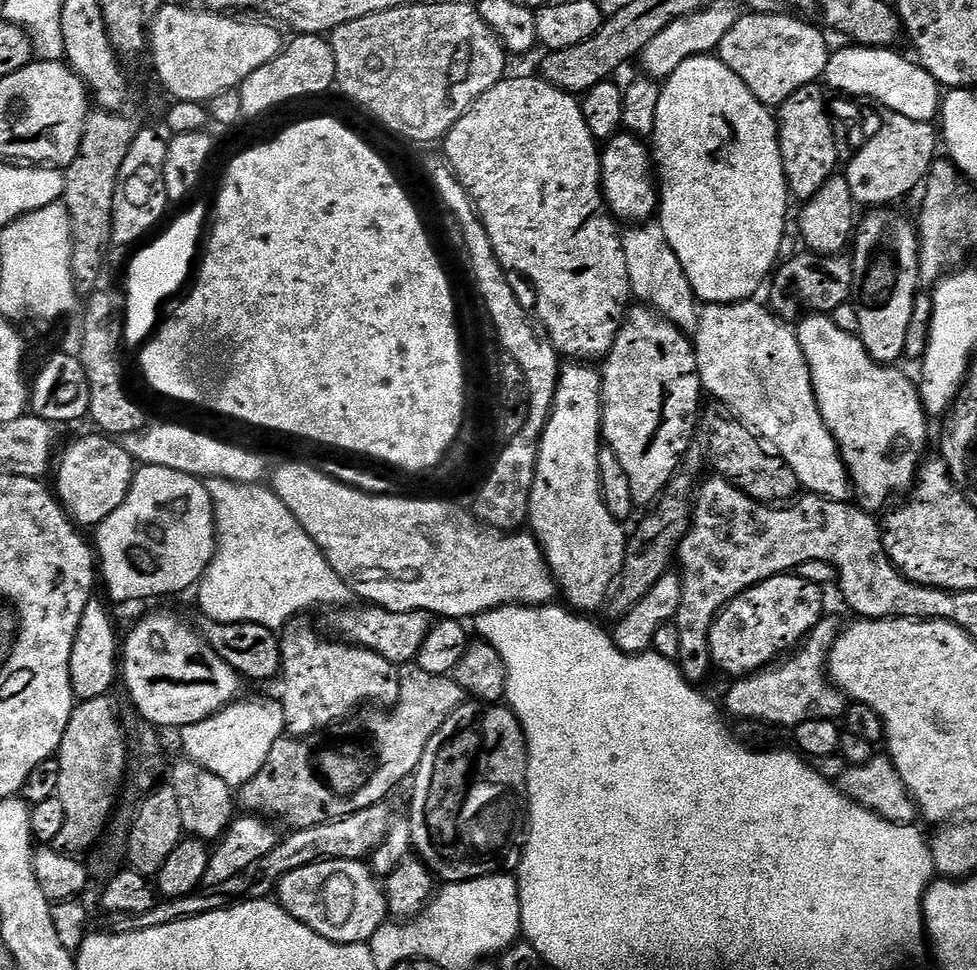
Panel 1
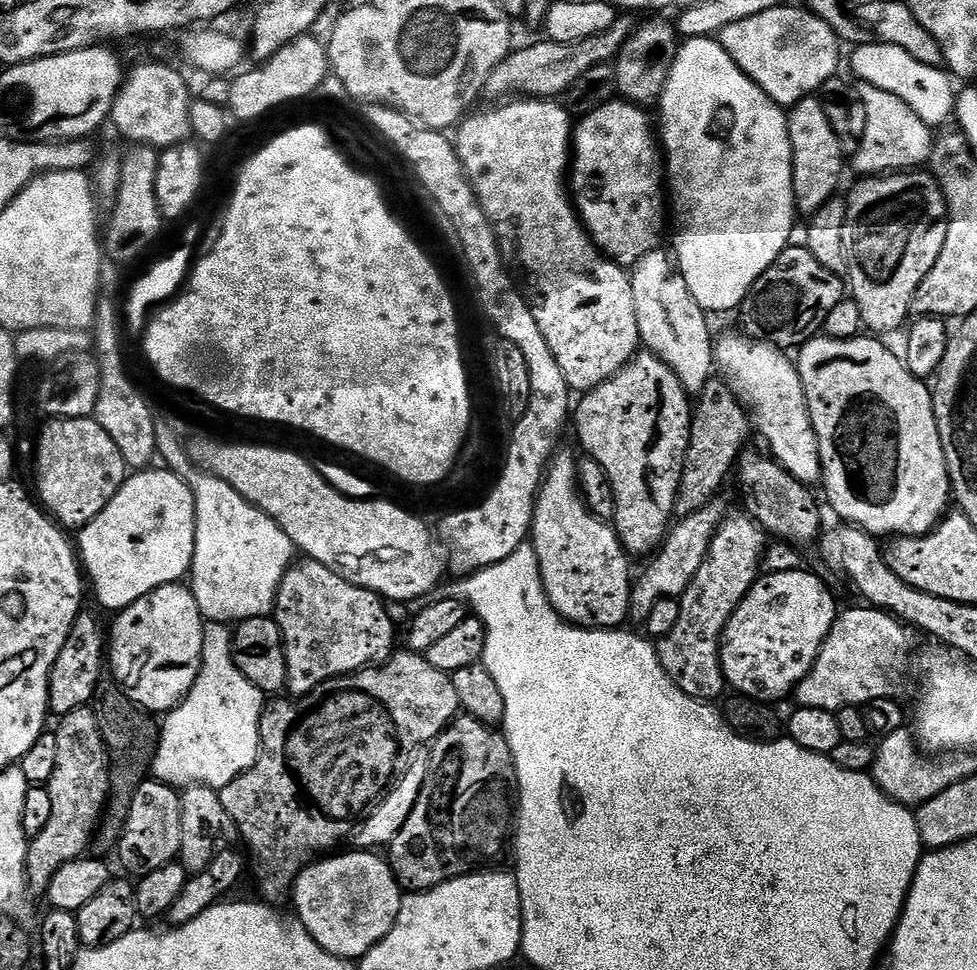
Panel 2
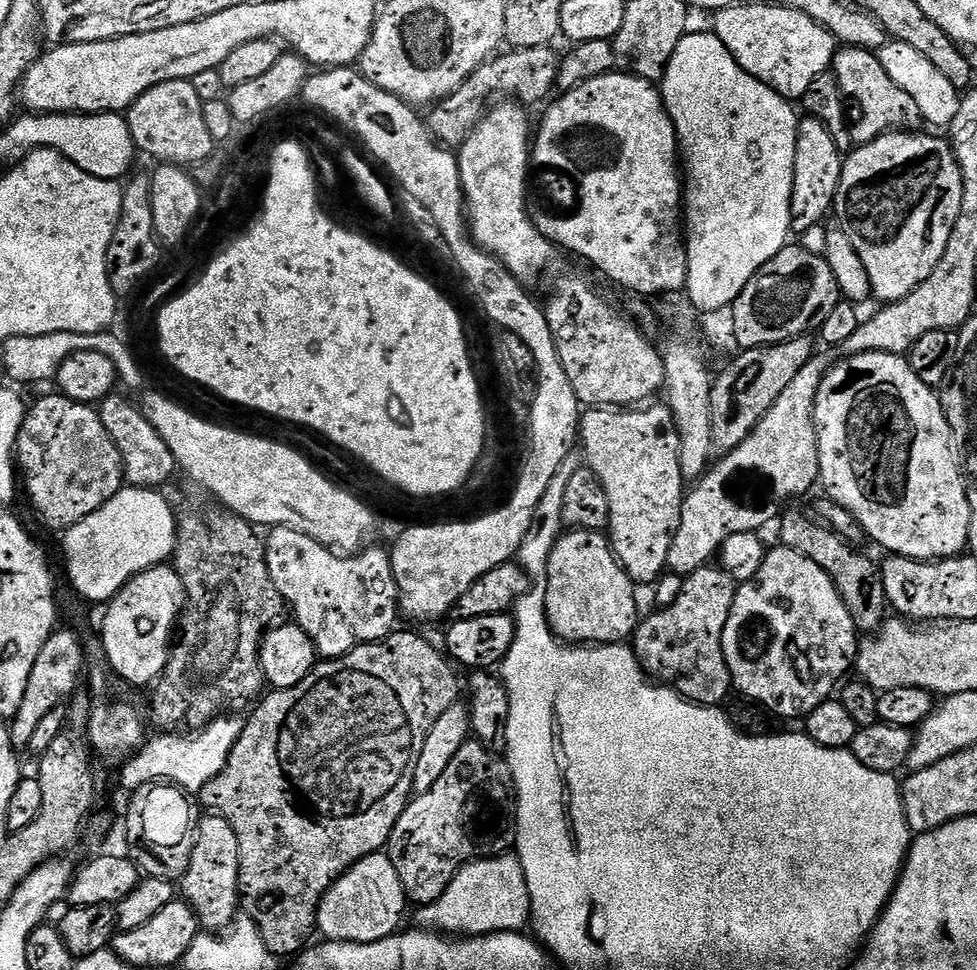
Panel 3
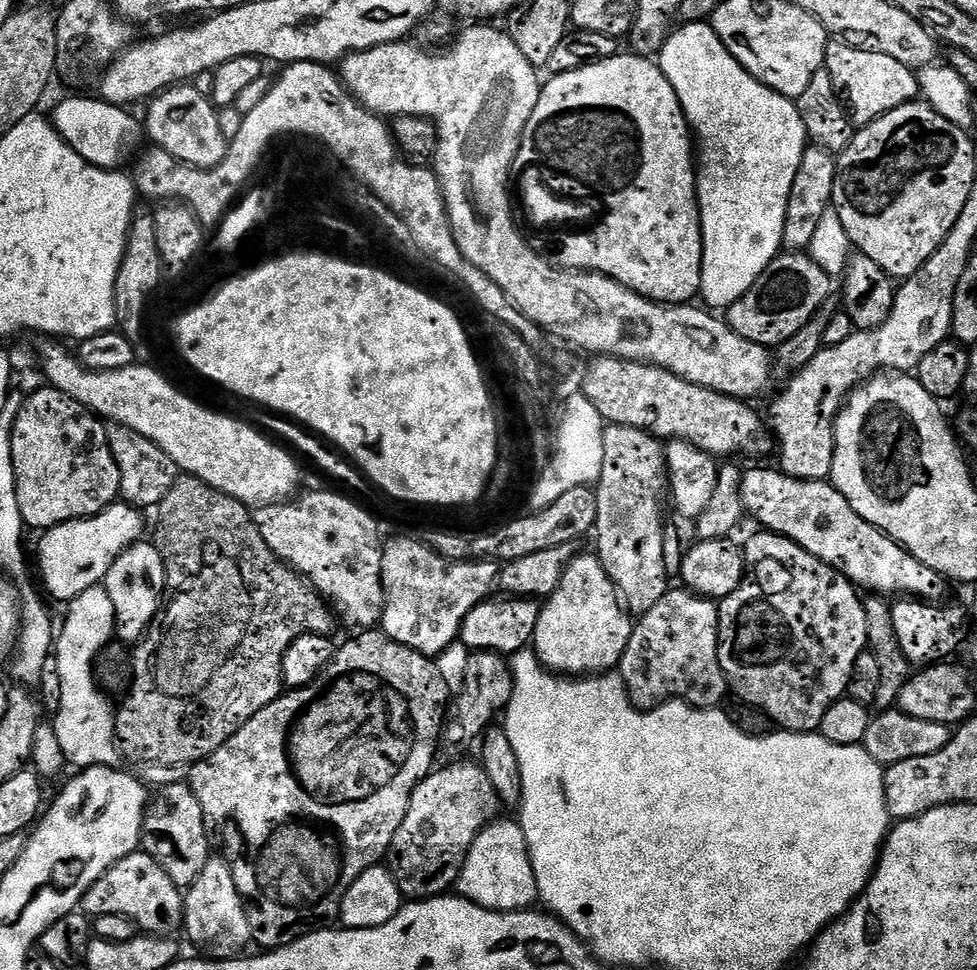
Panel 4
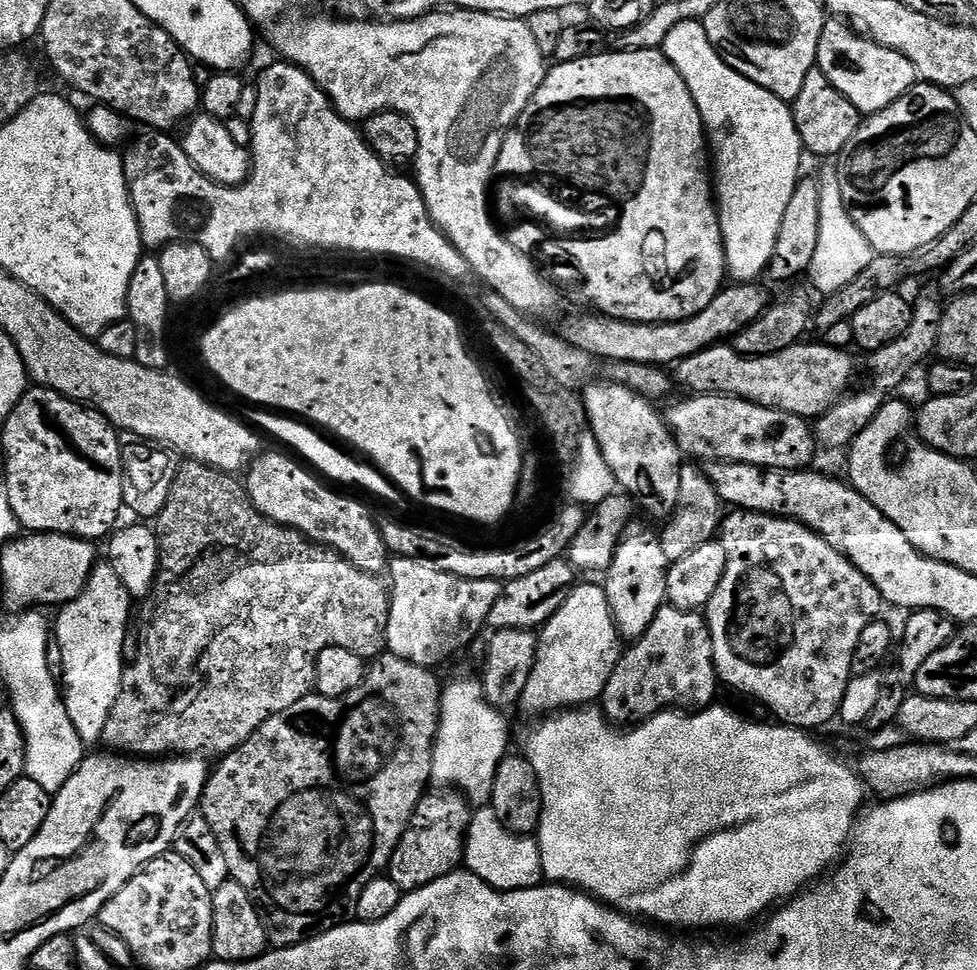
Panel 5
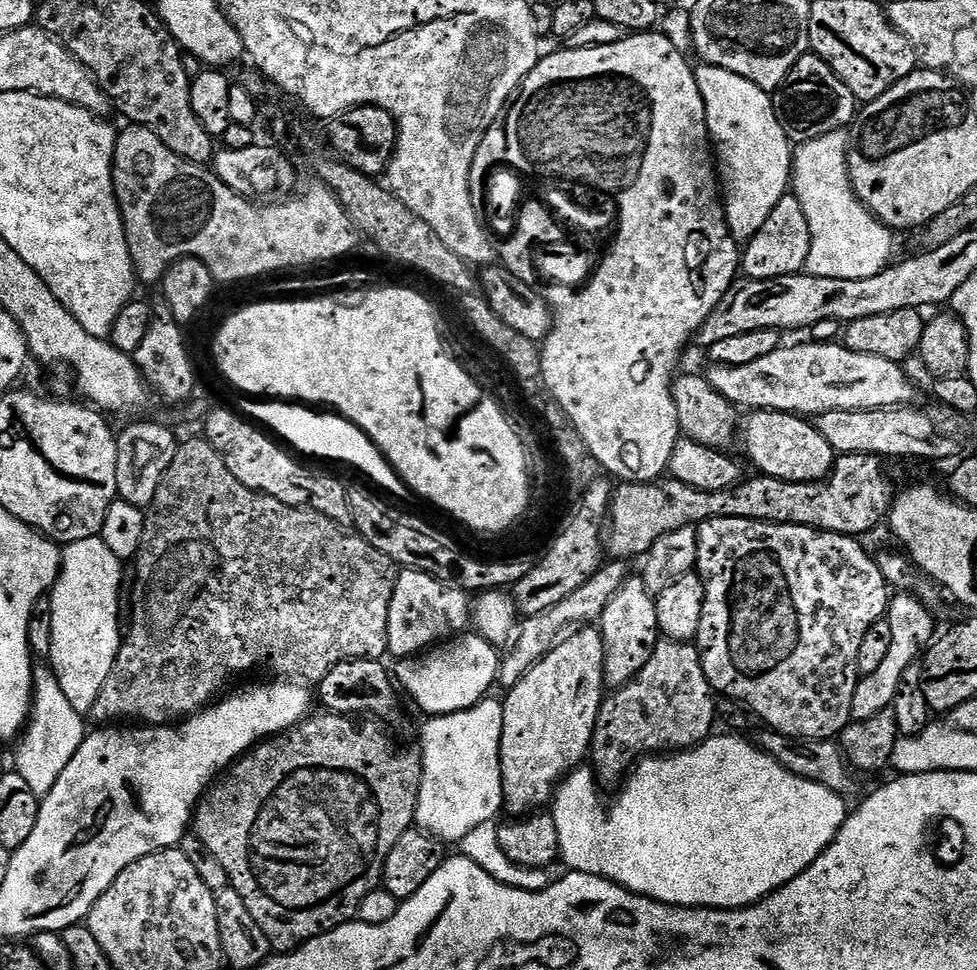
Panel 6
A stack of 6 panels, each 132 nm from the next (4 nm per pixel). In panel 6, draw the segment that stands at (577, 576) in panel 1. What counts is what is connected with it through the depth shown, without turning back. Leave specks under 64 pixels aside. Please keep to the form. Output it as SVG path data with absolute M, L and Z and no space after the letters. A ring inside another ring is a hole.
M584 626L565 636L555 648L550 650L550 654L546 654L540 659L514 687L507 689L505 696L508 697L503 697L502 700L504 713L502 714L502 742L500 743L500 769L502 770L504 803L507 811L516 812L512 814L528 814L533 810L543 809L540 807L542 807L544 803L545 807L545 805L553 799L561 779L567 776L569 772L581 767L589 755L592 747L592 731L594 730L596 719L600 713L600 706L606 699L606 685L604 682L604 639L601 638L599 631L597 631L595 627Z

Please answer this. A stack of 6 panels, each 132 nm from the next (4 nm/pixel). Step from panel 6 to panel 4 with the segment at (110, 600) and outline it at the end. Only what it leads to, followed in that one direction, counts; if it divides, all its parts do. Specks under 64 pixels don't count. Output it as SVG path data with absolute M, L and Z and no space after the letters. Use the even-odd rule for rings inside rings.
M97 586L78 594L67 605L64 625L59 625L54 640L54 655L58 662L58 678L62 678L62 706L54 714L58 746L73 769L115 768L122 753L116 742L114 704L98 683L96 655L113 639L116 631L116 611L110 594Z

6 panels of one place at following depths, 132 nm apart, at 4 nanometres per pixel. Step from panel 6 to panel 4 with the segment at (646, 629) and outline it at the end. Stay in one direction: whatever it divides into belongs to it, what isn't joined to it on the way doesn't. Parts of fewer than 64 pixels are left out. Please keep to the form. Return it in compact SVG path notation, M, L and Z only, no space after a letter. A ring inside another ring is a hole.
M608 424L604 429L604 437L602 438L602 474L600 481L595 484L596 497L598 498L598 518L596 519L595 535L600 535L596 540L595 555L600 557L602 566L606 570L606 574L612 579L612 584L620 593L621 601L629 613L643 614L646 610L650 610L658 603L658 598L662 598L670 591L670 577L666 574L666 566L662 562L662 542L664 541L664 529L666 521L664 521L664 504L660 499L666 496L666 465L664 463L665 445L656 437L643 432L637 428L630 426L622 426L621 424Z

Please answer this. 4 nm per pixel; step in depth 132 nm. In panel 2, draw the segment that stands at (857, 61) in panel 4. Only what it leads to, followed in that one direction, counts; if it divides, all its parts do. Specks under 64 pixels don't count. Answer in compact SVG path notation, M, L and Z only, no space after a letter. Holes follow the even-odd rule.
M867 82L861 83L860 87L860 104L864 107L864 133L859 133L858 139L860 145L855 154L850 158L850 164L860 171L861 177L883 176L893 172L903 172L905 170L916 170L921 166L927 165L930 154L932 153L932 141L934 139L933 129L929 128L898 94L890 94L890 90L878 90L878 86Z

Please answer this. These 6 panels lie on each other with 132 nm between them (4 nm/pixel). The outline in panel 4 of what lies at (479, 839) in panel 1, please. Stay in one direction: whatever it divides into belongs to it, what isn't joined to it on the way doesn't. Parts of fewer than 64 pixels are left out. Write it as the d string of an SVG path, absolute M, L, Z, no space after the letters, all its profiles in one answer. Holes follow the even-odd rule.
M479 763L439 768L429 772L414 790L406 818L402 818L386 857L401 897L412 902L445 895L455 885L474 838L502 811L498 794L494 794L494 786Z

